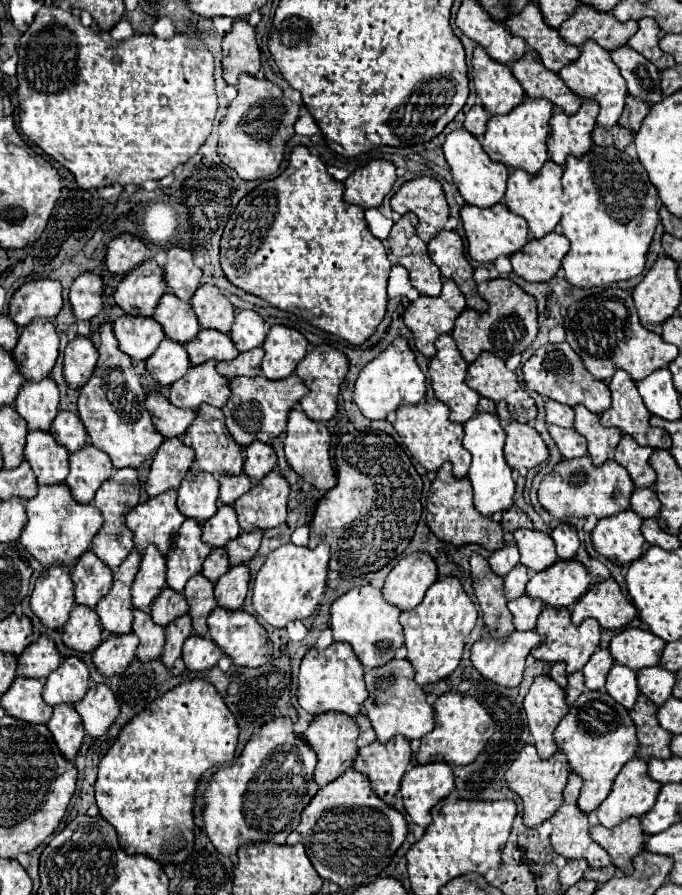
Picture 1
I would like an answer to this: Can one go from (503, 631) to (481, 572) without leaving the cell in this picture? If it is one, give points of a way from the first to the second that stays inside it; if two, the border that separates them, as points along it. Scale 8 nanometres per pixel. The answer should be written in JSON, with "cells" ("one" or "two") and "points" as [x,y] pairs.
{"cells":"one","points":[[503,621]]}

